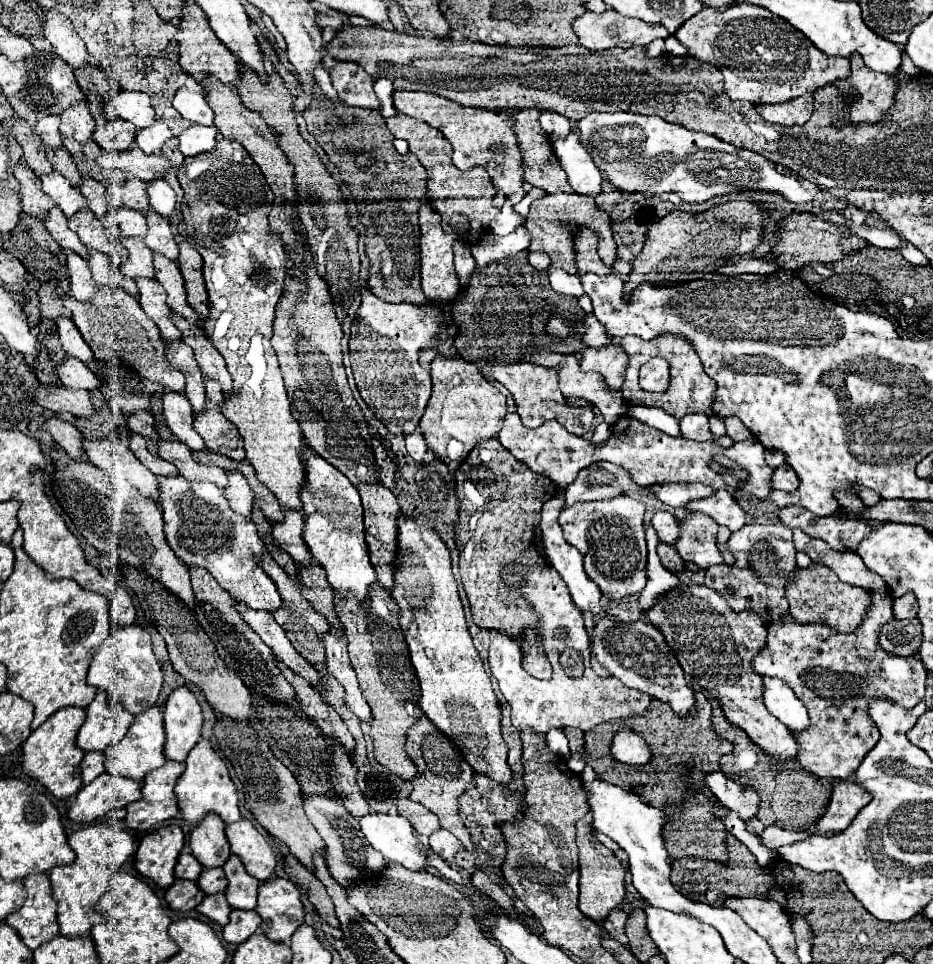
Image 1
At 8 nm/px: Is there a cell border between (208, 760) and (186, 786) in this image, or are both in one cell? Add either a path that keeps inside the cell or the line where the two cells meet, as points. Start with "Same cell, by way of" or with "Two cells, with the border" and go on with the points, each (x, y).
Same cell, by way of (196, 772)

